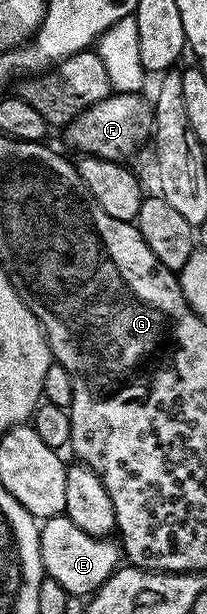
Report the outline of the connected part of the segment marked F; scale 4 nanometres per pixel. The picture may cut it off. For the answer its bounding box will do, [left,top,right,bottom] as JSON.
[62,91,153,161]

